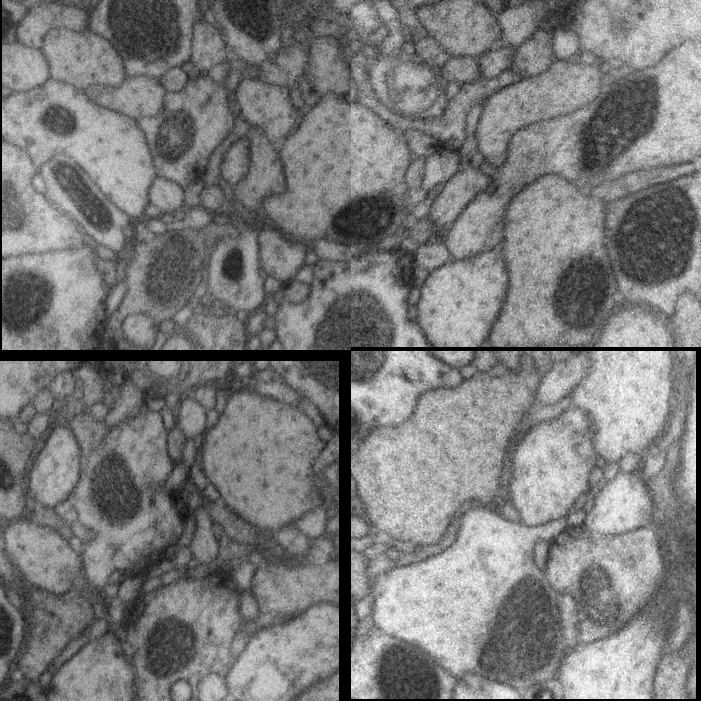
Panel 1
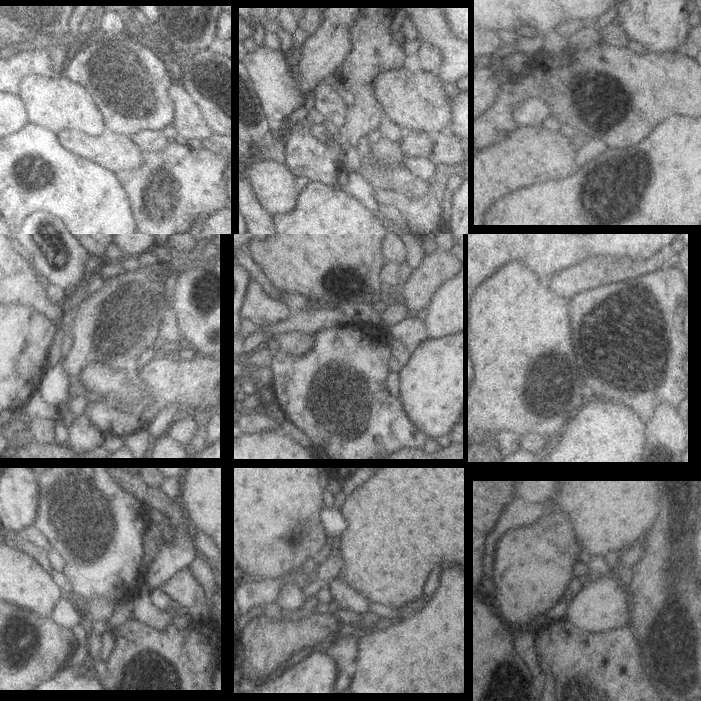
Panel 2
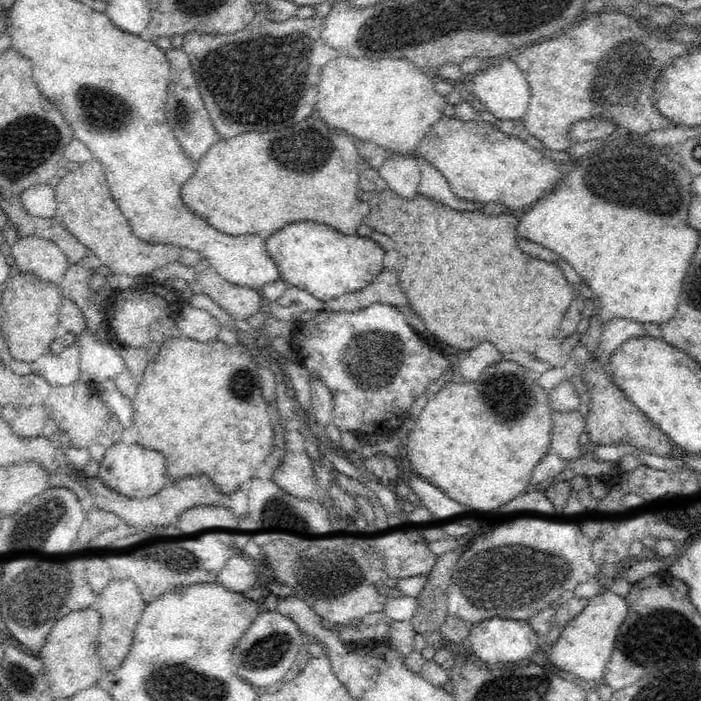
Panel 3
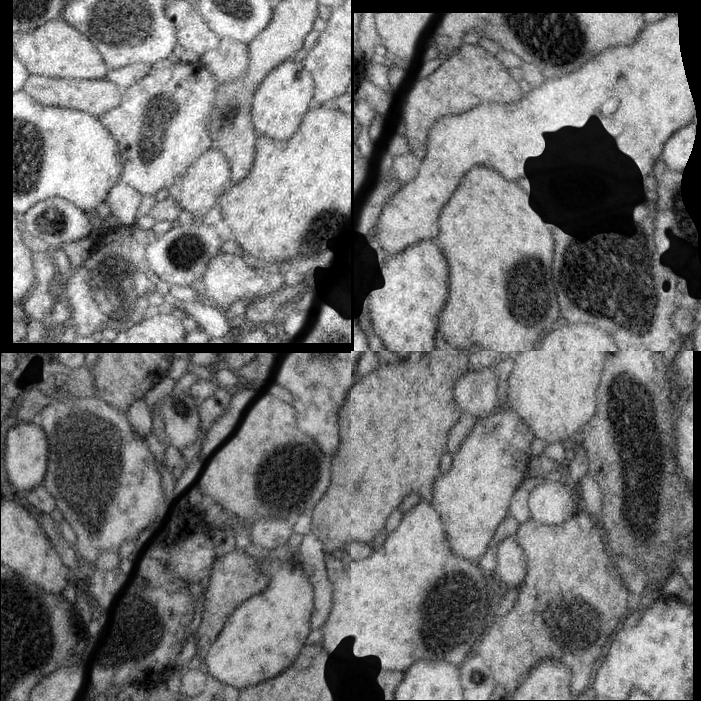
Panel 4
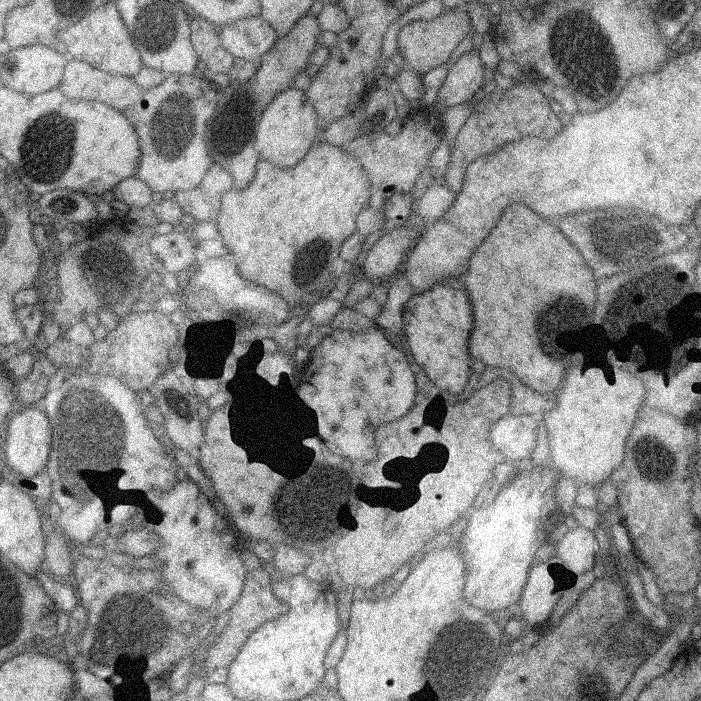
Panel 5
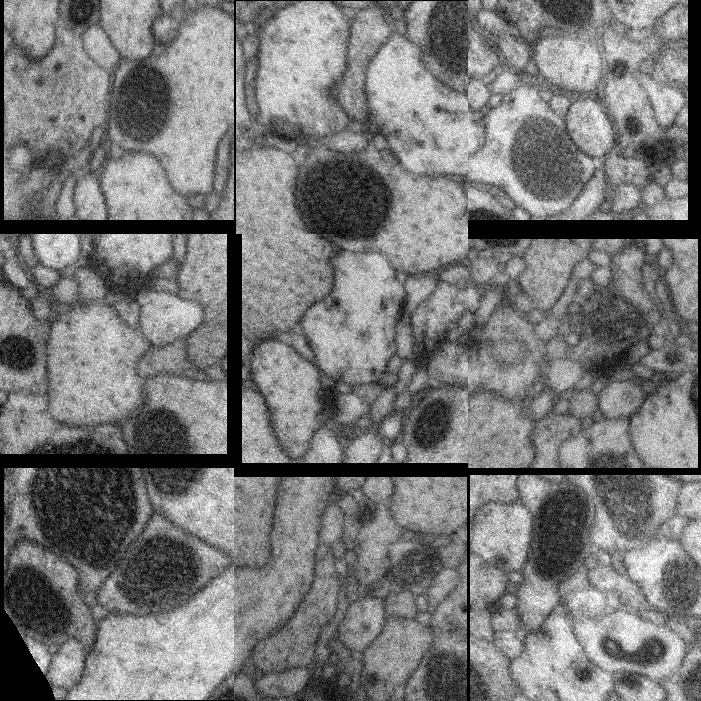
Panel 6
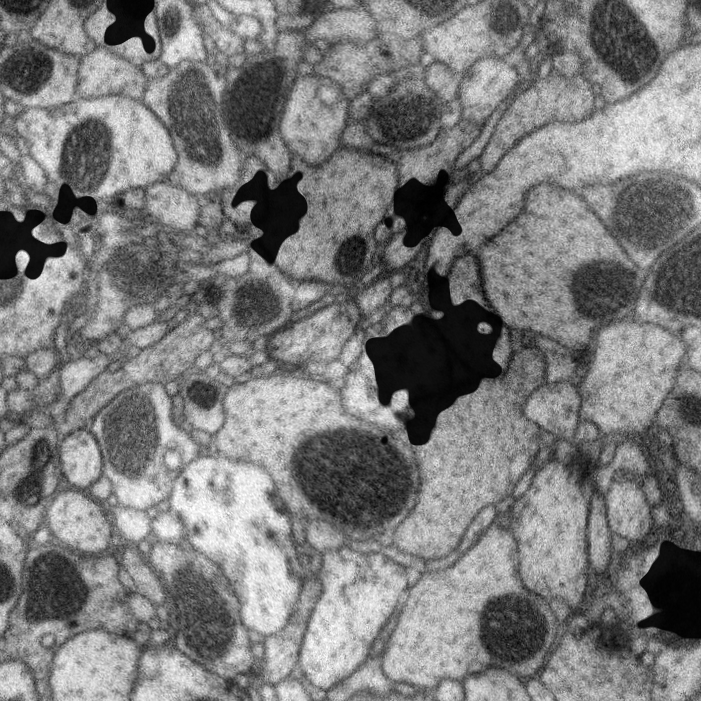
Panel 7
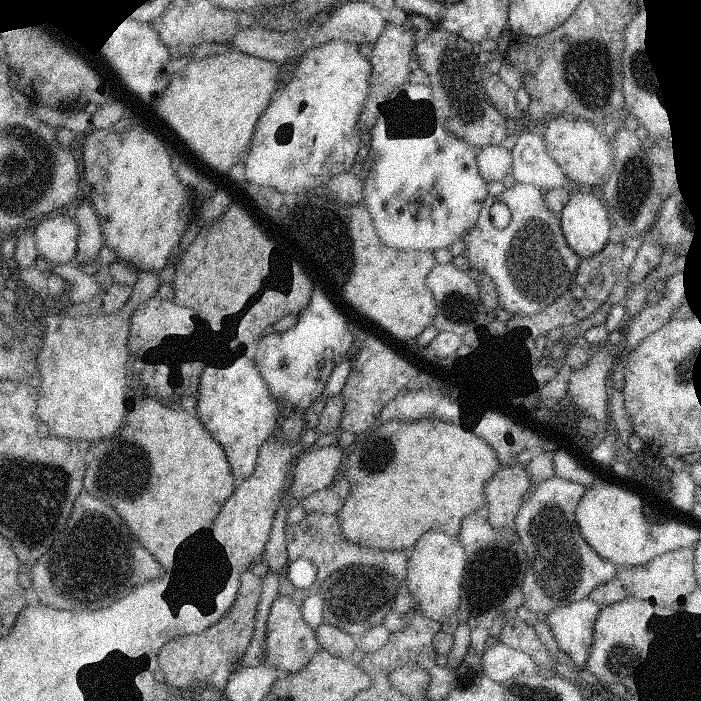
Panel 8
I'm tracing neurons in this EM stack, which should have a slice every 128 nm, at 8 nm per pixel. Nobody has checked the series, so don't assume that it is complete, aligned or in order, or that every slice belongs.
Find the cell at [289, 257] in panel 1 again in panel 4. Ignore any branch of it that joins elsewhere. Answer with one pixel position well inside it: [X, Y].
[228, 279]

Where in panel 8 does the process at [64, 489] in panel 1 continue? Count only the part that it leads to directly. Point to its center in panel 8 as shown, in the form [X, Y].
[586, 224]

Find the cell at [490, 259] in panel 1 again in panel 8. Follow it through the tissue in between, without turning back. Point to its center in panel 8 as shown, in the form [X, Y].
[232, 399]

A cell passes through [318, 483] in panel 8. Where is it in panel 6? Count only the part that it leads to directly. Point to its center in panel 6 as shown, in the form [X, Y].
[360, 456]

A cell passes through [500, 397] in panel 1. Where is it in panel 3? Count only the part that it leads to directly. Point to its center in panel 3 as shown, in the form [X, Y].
[466, 275]

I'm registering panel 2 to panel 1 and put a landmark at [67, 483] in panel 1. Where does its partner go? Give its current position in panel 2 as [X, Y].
[36, 510]

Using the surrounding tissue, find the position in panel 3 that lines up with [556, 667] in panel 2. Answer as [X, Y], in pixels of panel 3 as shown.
[574, 121]

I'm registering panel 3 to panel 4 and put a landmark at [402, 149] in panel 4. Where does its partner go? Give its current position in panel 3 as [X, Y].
[175, 276]

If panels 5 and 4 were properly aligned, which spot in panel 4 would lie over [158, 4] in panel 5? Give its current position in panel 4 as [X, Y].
[119, 0]

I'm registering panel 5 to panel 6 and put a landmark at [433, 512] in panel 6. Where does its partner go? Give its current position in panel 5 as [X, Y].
[325, 183]

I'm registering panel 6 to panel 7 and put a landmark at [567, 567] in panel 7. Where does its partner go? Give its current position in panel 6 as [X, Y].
[120, 181]

